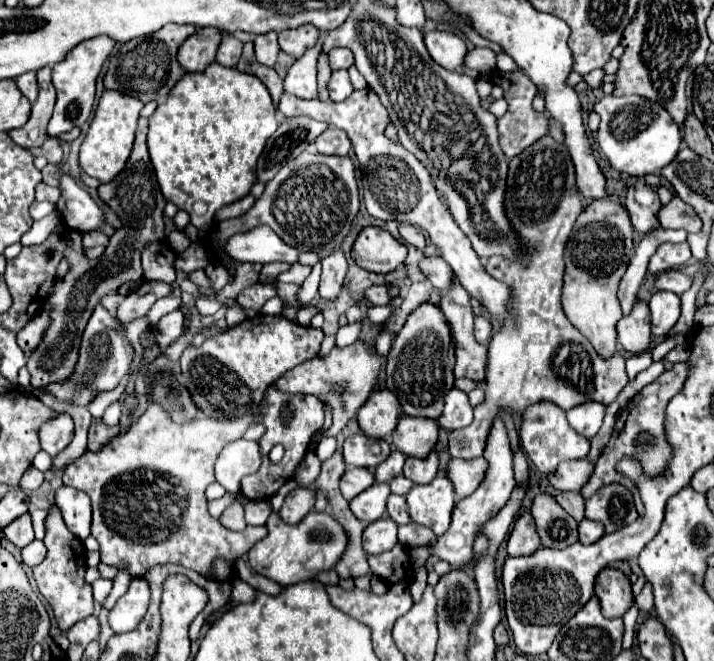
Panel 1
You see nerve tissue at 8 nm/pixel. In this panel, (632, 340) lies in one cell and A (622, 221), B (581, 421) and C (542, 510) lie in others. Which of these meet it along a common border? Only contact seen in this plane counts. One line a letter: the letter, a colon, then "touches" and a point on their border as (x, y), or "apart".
A: touches (615, 328)
B: apart
C: apart

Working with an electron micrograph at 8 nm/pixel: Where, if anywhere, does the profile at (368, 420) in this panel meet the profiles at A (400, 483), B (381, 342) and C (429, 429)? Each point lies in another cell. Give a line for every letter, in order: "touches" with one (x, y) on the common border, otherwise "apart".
A: apart
B: apart
C: touches (396, 425)

